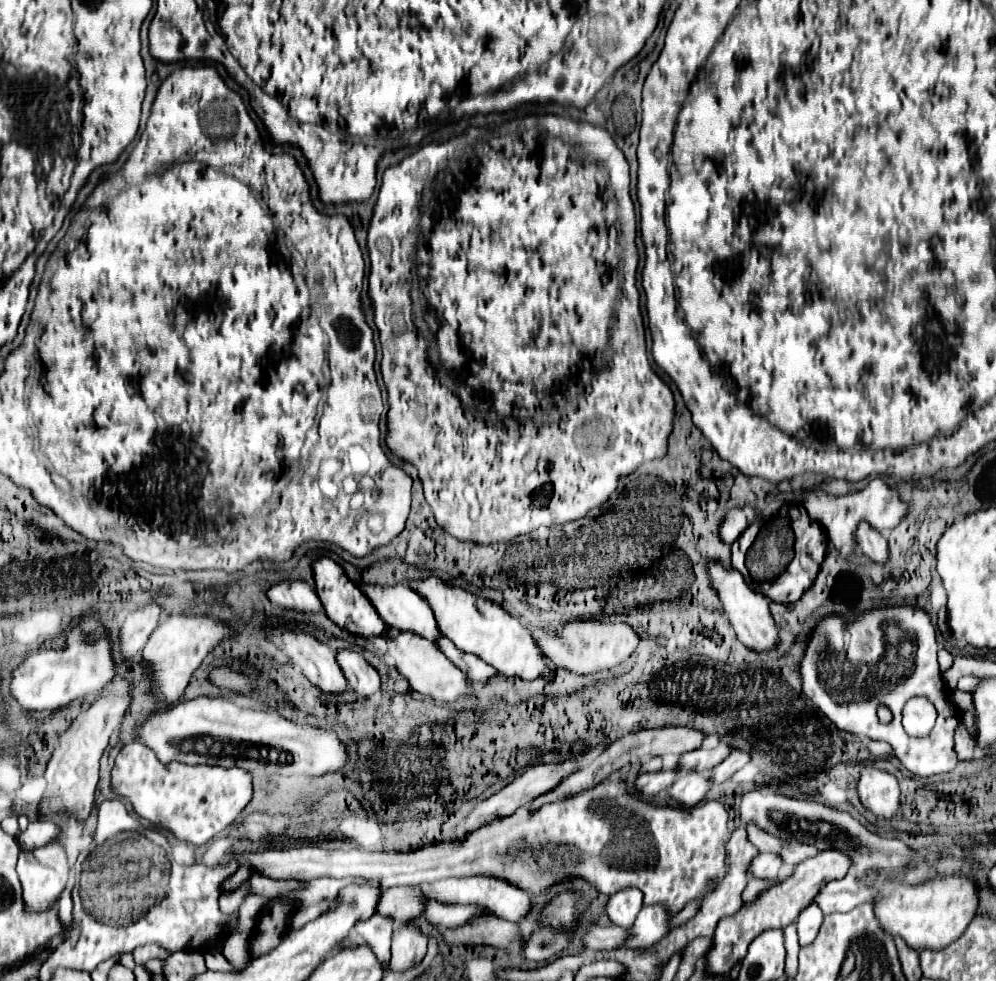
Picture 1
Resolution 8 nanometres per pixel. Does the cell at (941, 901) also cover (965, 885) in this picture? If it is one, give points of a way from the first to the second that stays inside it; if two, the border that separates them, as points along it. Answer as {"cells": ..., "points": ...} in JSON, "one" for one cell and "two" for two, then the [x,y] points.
{"cells":"one","points":[[965,887]]}

